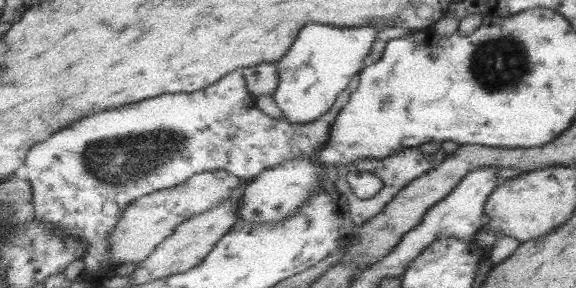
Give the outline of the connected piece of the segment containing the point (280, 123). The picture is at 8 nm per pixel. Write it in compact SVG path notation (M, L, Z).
M232 72L230 76L223 76L217 83L211 84L209 87L203 88L190 94L166 94L166 96L156 96L154 100L142 100L138 104L130 104L118 110L108 110L108 112L100 112L94 116L88 116L80 119L74 126L64 128L62 132L56 132L50 140L38 144L36 148L32 148L28 152L26 158L26 178L33 185L33 201L37 209L37 218L42 221L50 229L62 231L66 235L74 235L81 238L87 244L87 251L83 257L87 266L87 272L98 272L103 268L103 264L111 258L110 233L115 229L113 220L104 214L104 204L108 200L114 200L117 203L118 215L125 208L132 204L135 200L141 199L143 196L152 194L156 191L161 191L166 188L174 188L184 184L192 176L208 171L228 171L238 176L241 179L256 178L261 172L269 171L271 168L278 167L286 161L292 159L312 159L319 161L318 156L322 154L322 148L329 142L331 135L332 122L328 120L316 119L312 123L292 124L286 120L276 119L268 116L262 109L257 107L257 99L250 92L245 76L241 72Z

